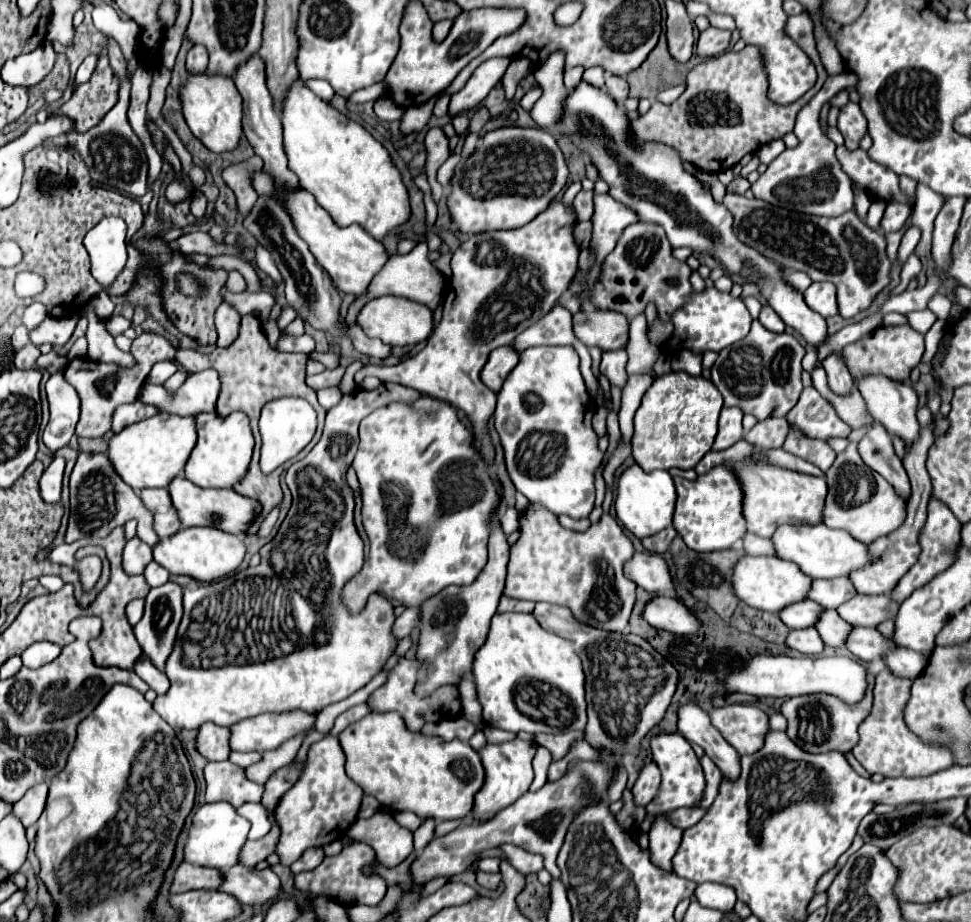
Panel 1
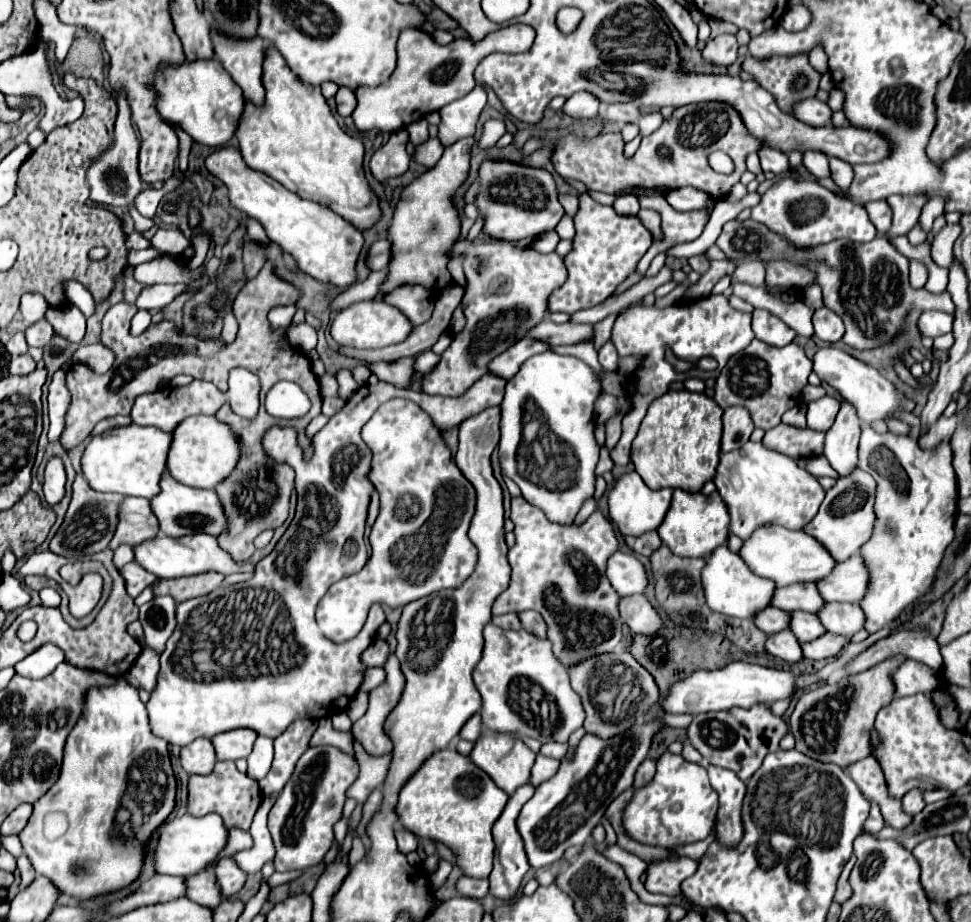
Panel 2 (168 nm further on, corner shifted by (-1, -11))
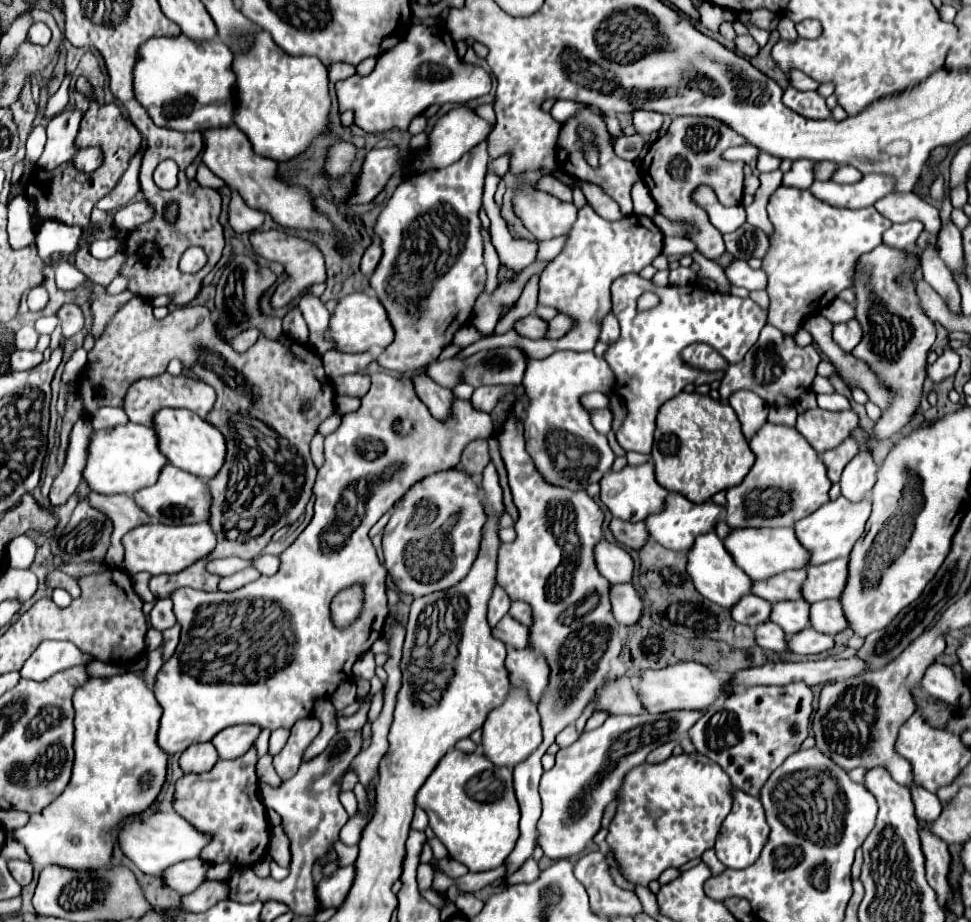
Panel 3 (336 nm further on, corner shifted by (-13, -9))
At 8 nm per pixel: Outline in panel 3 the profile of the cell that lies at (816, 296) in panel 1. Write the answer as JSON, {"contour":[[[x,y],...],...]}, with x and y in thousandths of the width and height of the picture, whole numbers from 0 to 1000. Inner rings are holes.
{"contour":[[[882,347],[859,351],[859,371],[869,382],[877,382],[880,375],[886,371],[886,367],[888,367],[888,356],[886,356],[886,351]]]}

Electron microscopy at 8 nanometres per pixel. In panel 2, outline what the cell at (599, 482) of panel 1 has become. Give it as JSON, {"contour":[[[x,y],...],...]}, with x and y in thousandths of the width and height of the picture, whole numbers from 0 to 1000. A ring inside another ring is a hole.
{"contour":[[[620,484],[618,486],[618,501],[616,501],[616,508],[613,510],[613,514],[622,514],[622,512],[628,512],[632,508],[632,501],[630,501],[630,497],[628,497],[628,492],[626,492],[626,486],[624,484]]]}

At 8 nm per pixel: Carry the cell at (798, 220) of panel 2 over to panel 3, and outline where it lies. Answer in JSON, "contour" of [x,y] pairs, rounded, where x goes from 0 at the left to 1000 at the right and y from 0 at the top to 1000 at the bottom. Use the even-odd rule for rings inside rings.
{"contour":[[[803,202],[791,217],[791,236],[797,245],[797,256],[793,258],[793,271],[785,282],[785,293],[791,297],[791,321],[793,321],[793,336],[791,349],[805,358],[807,362],[818,362],[826,347],[832,343],[842,341],[853,328],[861,323],[861,319],[877,308],[877,289],[882,280],[908,262],[908,254],[919,245],[915,236],[910,236],[900,223],[875,228],[851,221],[842,217],[834,206],[824,204],[809,204]]]}

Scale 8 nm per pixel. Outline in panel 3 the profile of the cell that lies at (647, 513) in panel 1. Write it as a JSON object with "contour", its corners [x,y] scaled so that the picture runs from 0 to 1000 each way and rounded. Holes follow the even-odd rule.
{"contour":[[[665,501],[659,505],[645,505],[639,512],[628,512],[618,521],[618,529],[620,529],[618,542],[624,547],[630,560],[645,566],[663,566],[667,560],[684,555],[686,538],[690,536],[686,529],[682,529],[676,523],[671,501]]]}

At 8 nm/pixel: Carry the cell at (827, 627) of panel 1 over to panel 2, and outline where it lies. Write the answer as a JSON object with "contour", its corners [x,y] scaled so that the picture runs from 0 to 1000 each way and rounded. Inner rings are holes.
{"contour":[[[812,664],[814,666],[814,675],[812,675],[812,683],[824,694],[824,696],[832,696],[832,694],[840,694],[842,690],[849,688],[849,679],[844,677],[840,666],[834,664]]]}

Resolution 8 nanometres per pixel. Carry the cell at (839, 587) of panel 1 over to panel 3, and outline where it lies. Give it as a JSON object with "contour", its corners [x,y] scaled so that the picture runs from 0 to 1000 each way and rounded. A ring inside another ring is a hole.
{"contour":[[[812,618],[812,623],[801,623],[791,631],[777,631],[774,642],[795,655],[805,651],[826,651],[826,633],[830,625],[830,618]]]}

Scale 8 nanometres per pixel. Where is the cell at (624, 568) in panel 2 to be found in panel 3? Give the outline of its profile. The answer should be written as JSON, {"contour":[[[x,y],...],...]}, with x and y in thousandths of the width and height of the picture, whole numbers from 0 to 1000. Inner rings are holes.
{"contour":[[[626,586],[618,588],[618,592],[614,592],[614,612],[628,633],[651,631],[653,607],[641,592],[628,590]]]}

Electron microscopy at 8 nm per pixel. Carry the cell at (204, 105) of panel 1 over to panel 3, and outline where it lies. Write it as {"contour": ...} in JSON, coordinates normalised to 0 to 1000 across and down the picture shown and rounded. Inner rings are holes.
{"contour":[[[154,41],[144,52],[144,65],[138,72],[138,102],[140,108],[152,119],[154,128],[169,139],[185,143],[212,143],[222,137],[237,137],[243,119],[243,80],[239,76],[239,54],[227,43],[198,46],[196,41]]]}

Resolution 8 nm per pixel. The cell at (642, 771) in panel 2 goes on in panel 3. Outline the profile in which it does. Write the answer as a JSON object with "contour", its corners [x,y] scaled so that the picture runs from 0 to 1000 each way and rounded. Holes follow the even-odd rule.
{"contour":[[[688,805],[688,807],[684,807],[684,809],[676,811],[676,813],[671,813],[671,816],[667,818],[665,826],[667,826],[667,829],[680,829],[680,826],[688,824],[688,822],[692,820],[692,813],[694,813],[694,809],[696,809],[696,805]]]}

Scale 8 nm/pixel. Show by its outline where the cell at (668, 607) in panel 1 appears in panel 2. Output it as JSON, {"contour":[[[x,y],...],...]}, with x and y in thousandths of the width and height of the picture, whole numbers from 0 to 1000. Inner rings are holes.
{"contour":[[[645,646],[639,649],[639,670],[653,688],[676,688],[676,683],[682,679],[682,672],[678,670],[676,662],[669,657],[669,653],[659,646]]]}

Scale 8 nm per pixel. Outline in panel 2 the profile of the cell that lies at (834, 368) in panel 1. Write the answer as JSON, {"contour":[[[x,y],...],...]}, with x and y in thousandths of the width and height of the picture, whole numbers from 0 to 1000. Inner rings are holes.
{"contour":[[[867,436],[861,458],[851,469],[849,495],[863,512],[863,516],[873,516],[884,505],[884,475],[886,475],[886,456],[877,438]]]}

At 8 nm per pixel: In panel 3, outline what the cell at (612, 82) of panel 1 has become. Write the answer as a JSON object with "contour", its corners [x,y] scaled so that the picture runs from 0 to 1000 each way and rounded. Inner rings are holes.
{"contour":[[[653,119],[651,132],[653,132],[655,143],[674,145],[682,137],[682,126],[678,121],[669,121],[669,119]]]}

